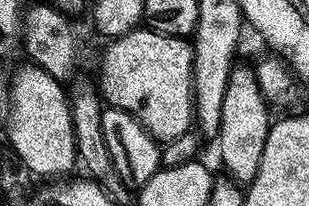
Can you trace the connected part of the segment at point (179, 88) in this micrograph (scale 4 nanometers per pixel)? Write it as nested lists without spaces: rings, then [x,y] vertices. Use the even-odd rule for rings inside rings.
[[[141,25],[107,45],[100,59],[98,86],[103,102],[130,113],[161,145],[191,132],[194,127],[191,42],[179,35],[162,35]]]

